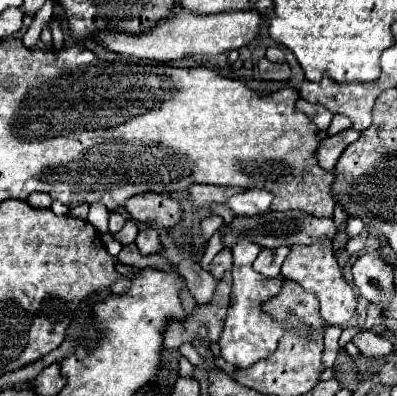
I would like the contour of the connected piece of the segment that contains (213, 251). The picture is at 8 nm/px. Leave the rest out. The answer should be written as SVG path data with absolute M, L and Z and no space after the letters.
M214 233L207 243L204 256L200 262L201 267L204 270L210 272L209 266L212 259L224 248L225 246L222 243L220 233Z

